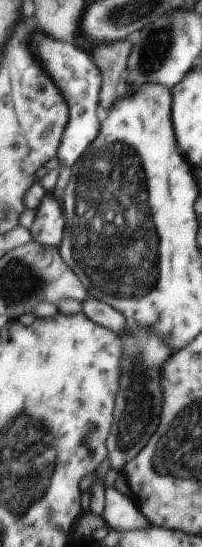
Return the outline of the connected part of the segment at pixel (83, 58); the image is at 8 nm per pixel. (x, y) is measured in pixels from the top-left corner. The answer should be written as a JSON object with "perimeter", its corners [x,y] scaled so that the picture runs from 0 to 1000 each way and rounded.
{"perimeter":[[[183,59],[163,66],[163,95],[193,102],[193,110],[213,110],[213,124],[233,124],[233,132],[252,132],[252,139],[272,139],[272,154],[292,154],[312,176],[347,190],[347,223],[332,229],[322,247],[307,249],[282,289],[297,307],[327,303],[356,307],[381,291],[431,274],[431,269],[490,249],[505,232],[500,126],[465,115],[460,102],[426,86],[243,69],[213,59]]]}

